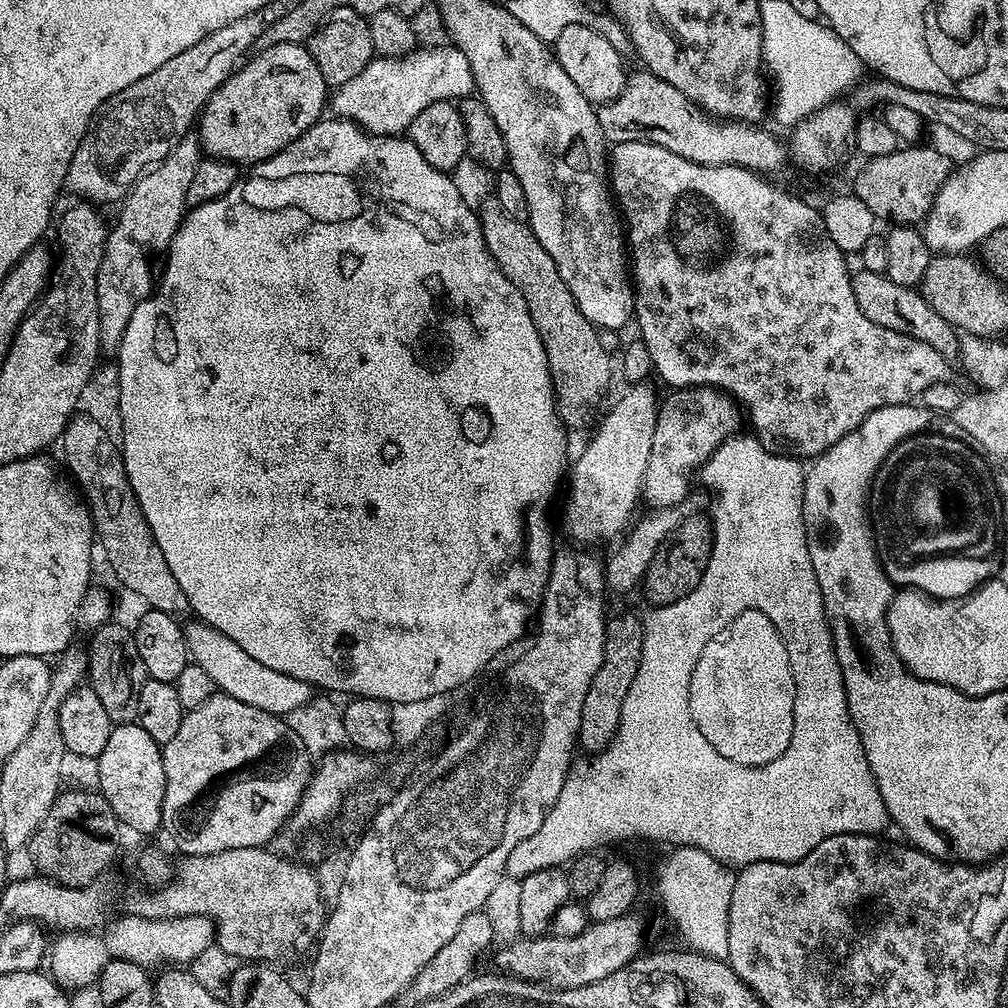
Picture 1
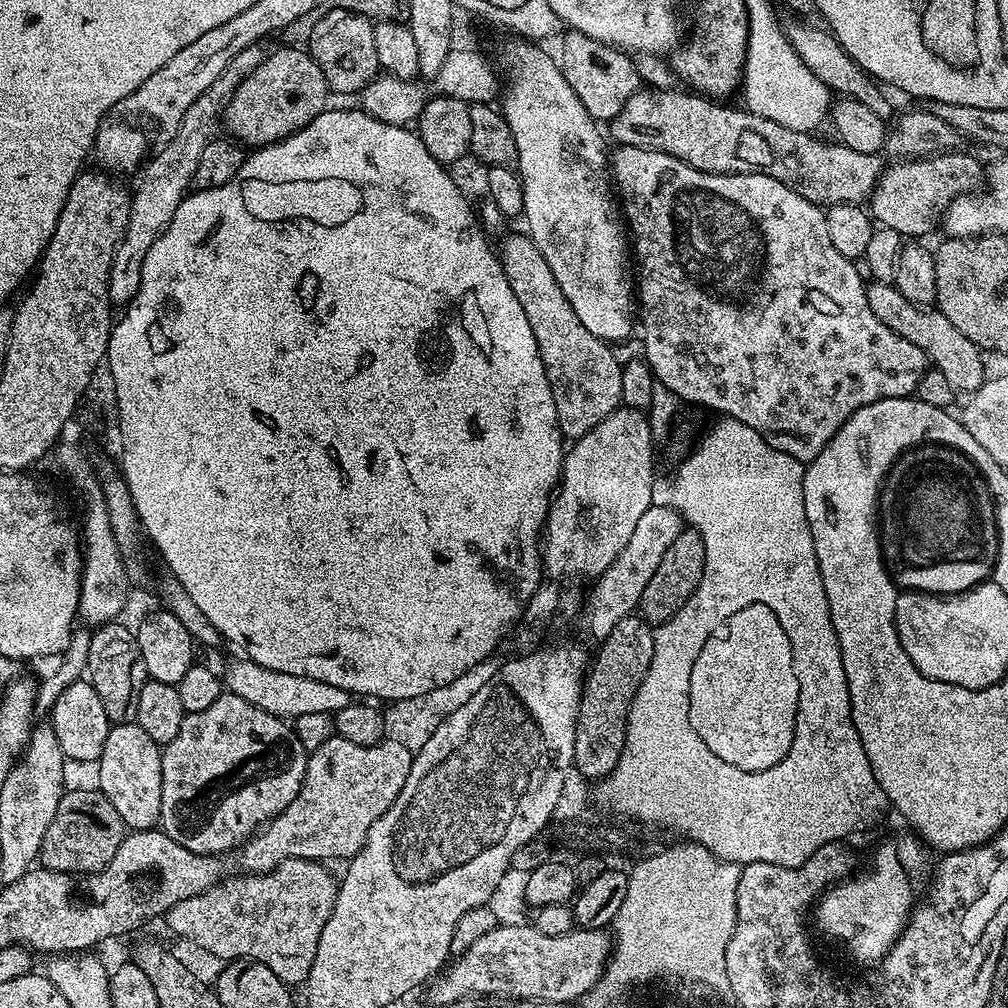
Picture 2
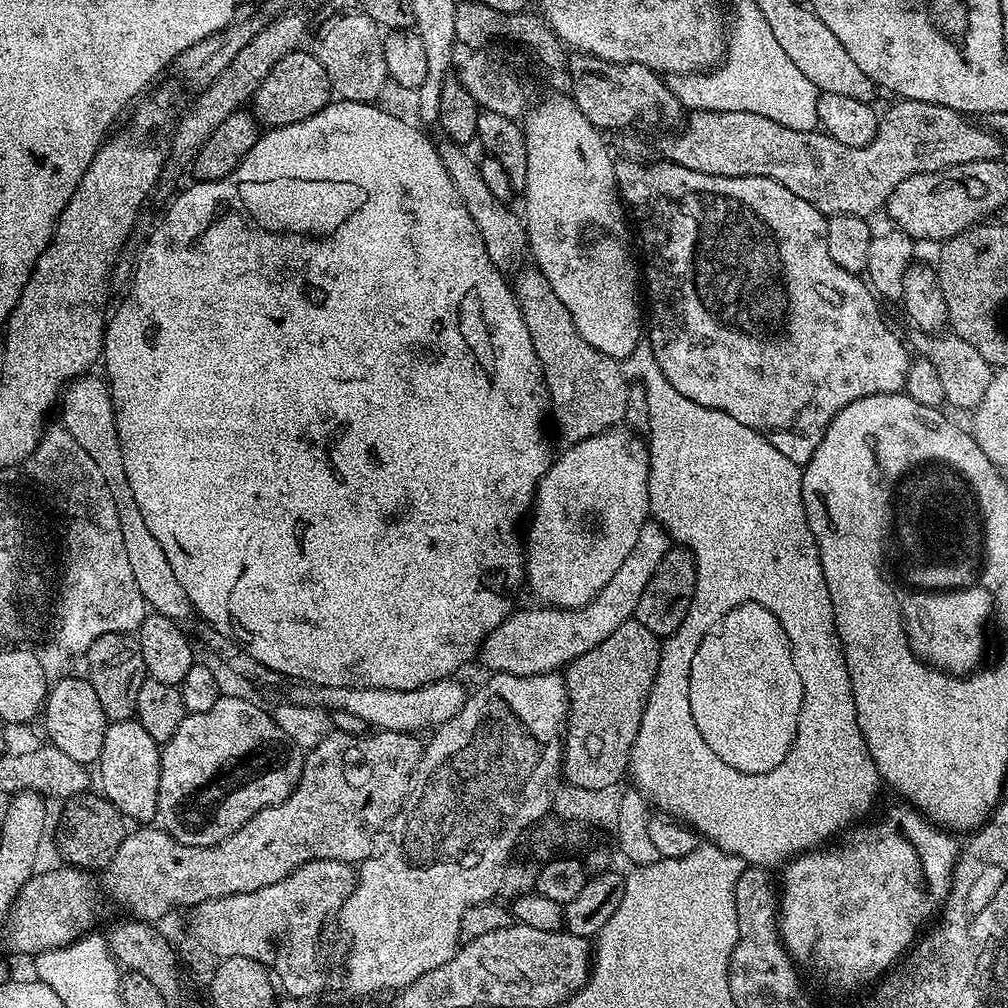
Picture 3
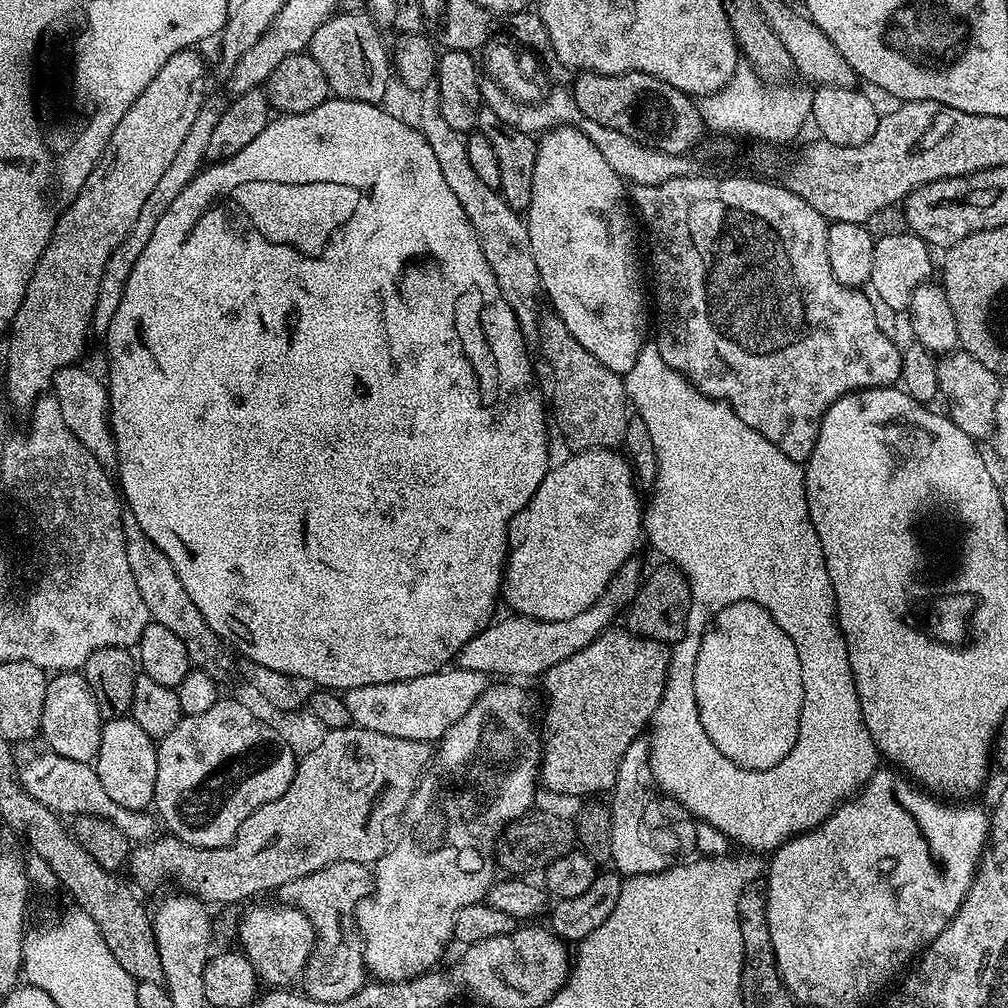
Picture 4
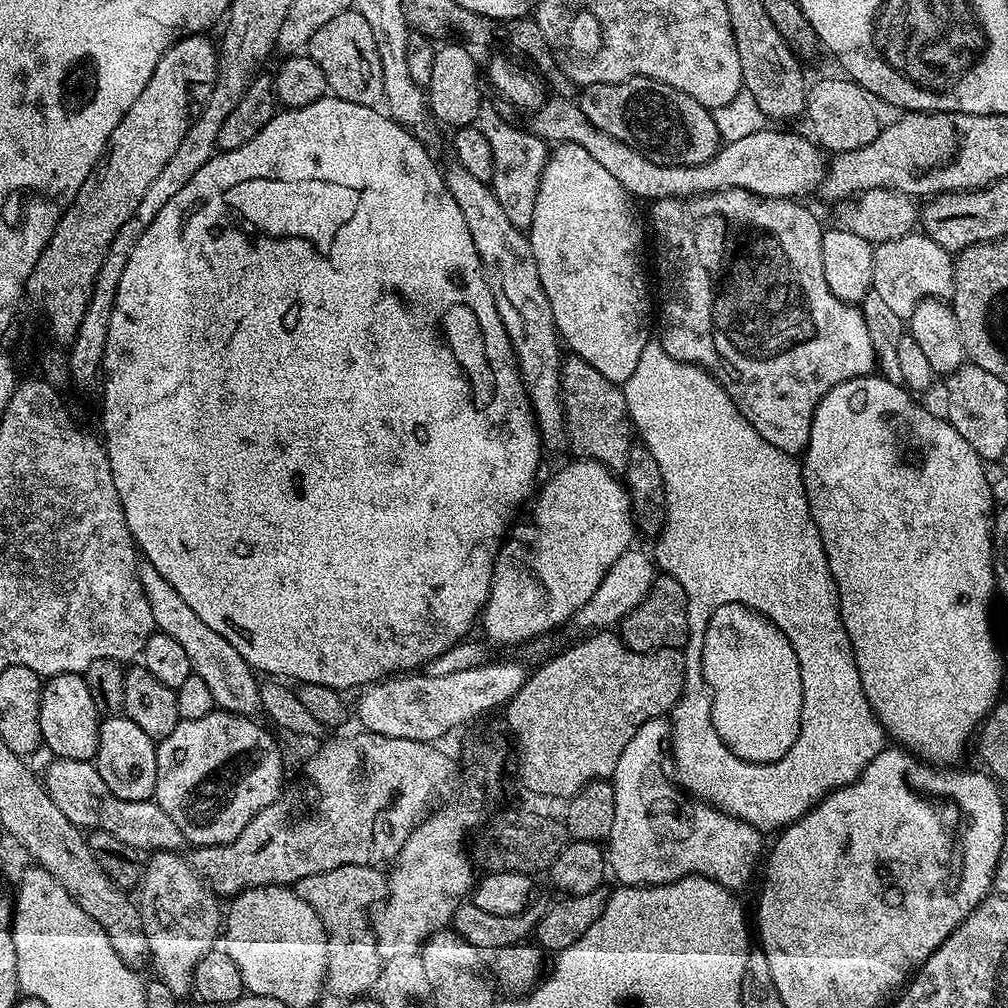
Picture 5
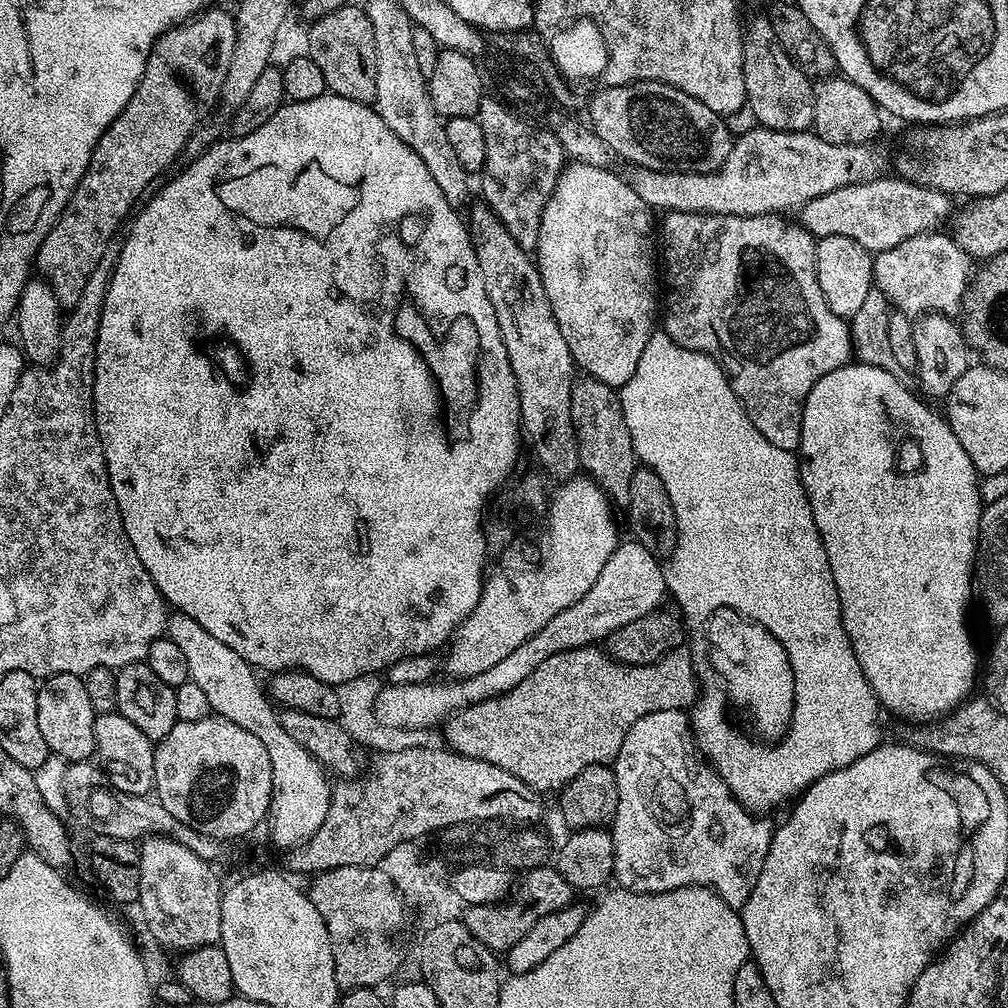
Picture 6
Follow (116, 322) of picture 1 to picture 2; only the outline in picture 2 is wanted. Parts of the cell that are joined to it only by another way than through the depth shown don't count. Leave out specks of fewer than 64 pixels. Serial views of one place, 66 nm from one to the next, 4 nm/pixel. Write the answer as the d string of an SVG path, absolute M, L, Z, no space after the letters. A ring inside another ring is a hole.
M252 44L246 50L242 50L242 54L234 57L226 66L226 70L222 70L222 74L218 74L215 82L200 95L198 102L194 102L194 106L186 110L186 118L182 118L178 134L174 134L174 138L170 138L170 142L163 145L147 161L143 169L144 177L141 178L136 192L134 188L131 193L132 209L128 225L112 259L108 297L111 298L113 305L126 306L134 298L142 278L142 258L146 258L146 250L150 250L150 246L154 246L154 242L163 234L166 226L170 226L174 210L178 210L178 206L188 195L192 188L194 170L198 170L198 161L202 159L202 150L206 150L206 146L217 135L216 127L218 129L221 127L228 99L235 94L240 83L264 60L266 52L262 49L260 44Z

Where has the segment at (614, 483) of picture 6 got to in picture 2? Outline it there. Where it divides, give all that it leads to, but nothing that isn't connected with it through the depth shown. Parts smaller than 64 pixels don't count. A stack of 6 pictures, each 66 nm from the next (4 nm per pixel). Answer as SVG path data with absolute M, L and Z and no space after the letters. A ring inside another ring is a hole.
M508 236L498 248L500 265L504 268L506 282L514 290L522 311L534 330L534 342L538 342L538 354L546 370L546 382L550 382L550 394L554 394L554 410L558 418L560 435L575 442L585 436L598 422L621 407L622 360L612 353L613 345L600 340L586 326L582 326L574 306L566 302L554 270L542 258L542 250L534 246L531 236Z

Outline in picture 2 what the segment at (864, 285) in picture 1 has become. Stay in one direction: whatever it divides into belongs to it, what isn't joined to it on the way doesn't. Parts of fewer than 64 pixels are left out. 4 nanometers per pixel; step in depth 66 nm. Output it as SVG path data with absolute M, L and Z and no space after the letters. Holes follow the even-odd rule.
M872 282L867 285L870 310L878 317L878 322L890 326L894 334L906 338L906 342L914 342L928 357L933 367L944 374L956 391L971 394L981 387L986 377L984 373L984 359L981 349L970 342L964 334L945 315L934 308L923 308L902 298L895 283L882 284Z

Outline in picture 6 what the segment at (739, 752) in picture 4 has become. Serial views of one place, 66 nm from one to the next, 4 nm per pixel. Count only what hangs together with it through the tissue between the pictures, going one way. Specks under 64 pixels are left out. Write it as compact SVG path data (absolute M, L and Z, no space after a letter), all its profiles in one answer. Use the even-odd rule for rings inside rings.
M721 608L720 622L706 628L709 660L720 677L729 701L746 708L755 728L768 740L776 740L787 732L792 722L794 674L789 655L777 638L762 625L749 620L739 609Z

